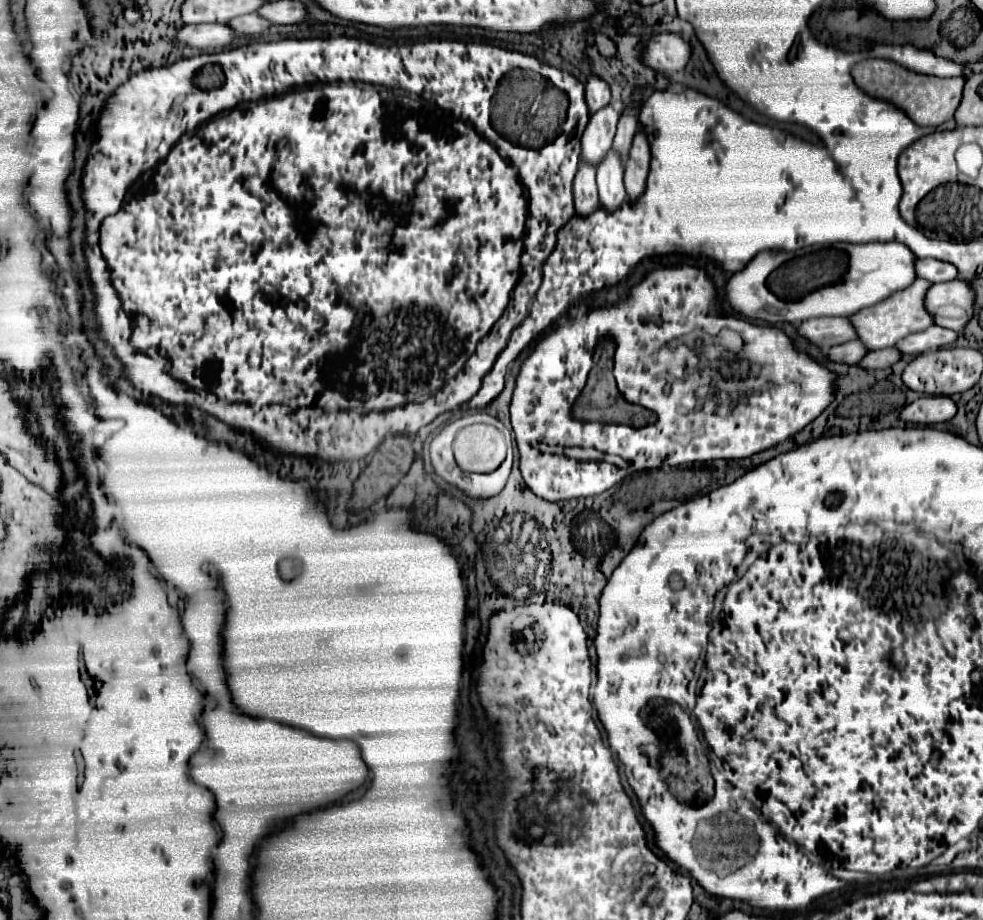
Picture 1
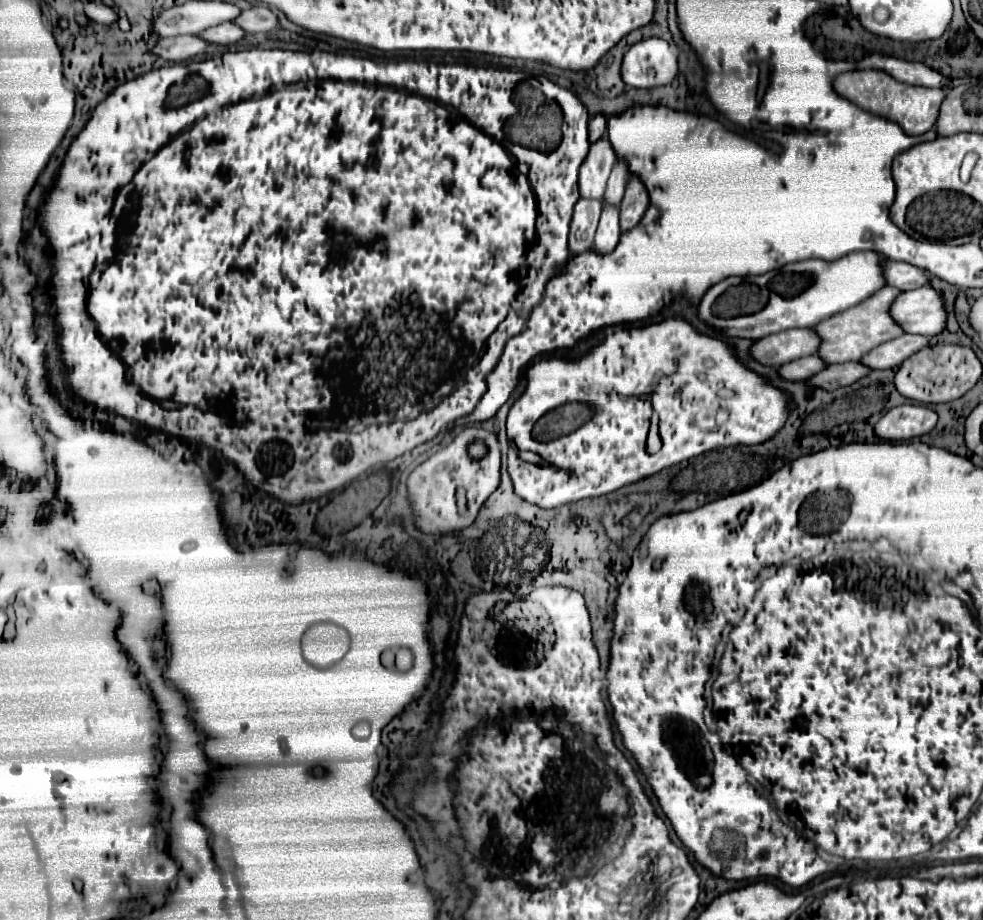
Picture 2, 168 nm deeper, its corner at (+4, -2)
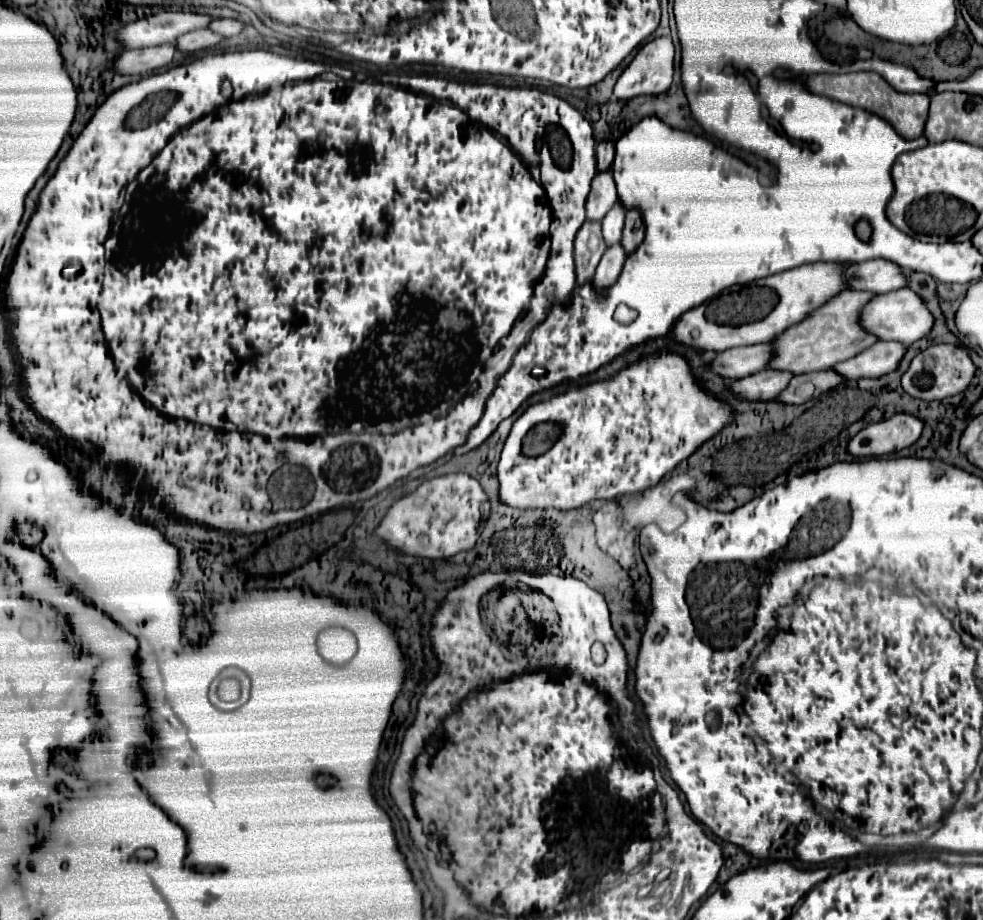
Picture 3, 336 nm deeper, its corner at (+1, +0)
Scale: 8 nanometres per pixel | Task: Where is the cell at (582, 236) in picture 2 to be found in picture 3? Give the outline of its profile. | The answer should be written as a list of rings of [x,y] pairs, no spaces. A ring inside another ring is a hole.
[[[586,224],[580,228],[574,244],[574,262],[576,262],[576,286],[590,284],[596,272],[596,266],[604,254],[604,238],[600,224]]]

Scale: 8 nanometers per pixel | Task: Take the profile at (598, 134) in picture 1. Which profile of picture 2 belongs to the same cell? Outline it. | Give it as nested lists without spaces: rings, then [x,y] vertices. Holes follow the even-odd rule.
[[[607,136],[589,146],[589,152],[579,168],[579,192],[585,198],[601,200],[605,194],[605,182],[615,162],[615,150]]]

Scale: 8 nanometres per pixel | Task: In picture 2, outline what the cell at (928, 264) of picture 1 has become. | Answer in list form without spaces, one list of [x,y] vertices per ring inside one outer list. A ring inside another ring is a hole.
[[[885,260],[885,278],[889,286],[897,286],[899,290],[915,290],[929,284],[929,276],[925,274],[925,270],[907,262],[893,260]]]

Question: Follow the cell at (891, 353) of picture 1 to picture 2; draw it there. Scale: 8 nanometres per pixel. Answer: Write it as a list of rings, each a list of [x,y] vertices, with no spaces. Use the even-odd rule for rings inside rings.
[[[843,362],[843,364],[831,364],[821,374],[815,374],[809,378],[809,386],[817,386],[823,390],[837,390],[841,386],[849,386],[857,382],[859,378],[867,376],[871,372],[869,366],[863,366],[861,362]]]

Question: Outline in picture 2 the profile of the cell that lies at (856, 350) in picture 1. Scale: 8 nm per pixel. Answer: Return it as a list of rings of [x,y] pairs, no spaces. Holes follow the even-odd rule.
[[[813,354],[813,356],[805,356],[805,358],[799,358],[795,362],[789,362],[789,364],[781,366],[779,374],[785,380],[807,380],[807,378],[813,378],[823,368],[827,368],[825,360],[821,356]]]

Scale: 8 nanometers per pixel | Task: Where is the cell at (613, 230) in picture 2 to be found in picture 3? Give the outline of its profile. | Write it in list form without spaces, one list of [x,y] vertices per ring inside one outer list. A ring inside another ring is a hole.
[[[620,244],[616,248],[608,248],[604,252],[604,256],[602,256],[600,264],[598,264],[596,276],[592,280],[594,288],[596,290],[610,288],[618,280],[618,276],[622,272],[622,266],[624,266],[624,260],[626,260],[626,254],[624,254],[624,250],[622,250]]]

